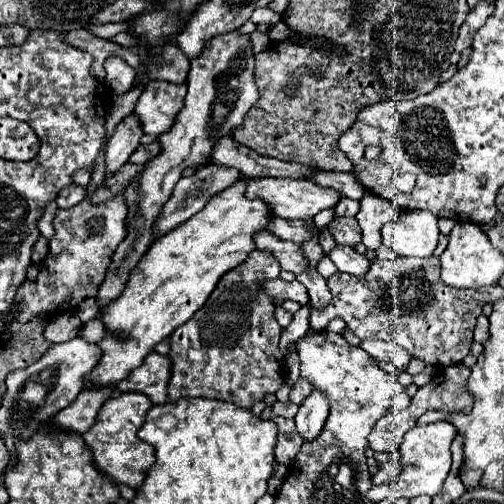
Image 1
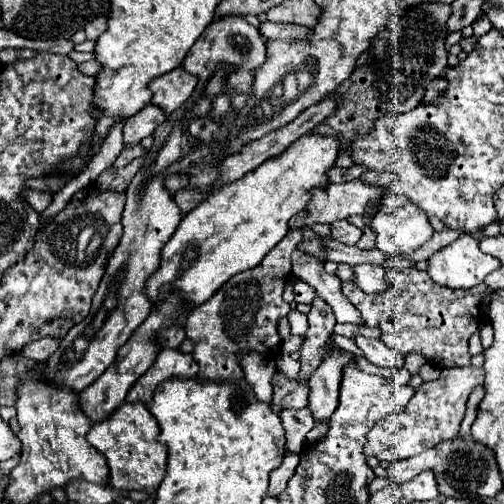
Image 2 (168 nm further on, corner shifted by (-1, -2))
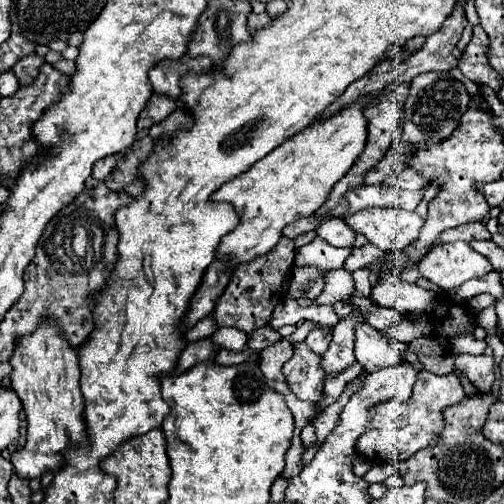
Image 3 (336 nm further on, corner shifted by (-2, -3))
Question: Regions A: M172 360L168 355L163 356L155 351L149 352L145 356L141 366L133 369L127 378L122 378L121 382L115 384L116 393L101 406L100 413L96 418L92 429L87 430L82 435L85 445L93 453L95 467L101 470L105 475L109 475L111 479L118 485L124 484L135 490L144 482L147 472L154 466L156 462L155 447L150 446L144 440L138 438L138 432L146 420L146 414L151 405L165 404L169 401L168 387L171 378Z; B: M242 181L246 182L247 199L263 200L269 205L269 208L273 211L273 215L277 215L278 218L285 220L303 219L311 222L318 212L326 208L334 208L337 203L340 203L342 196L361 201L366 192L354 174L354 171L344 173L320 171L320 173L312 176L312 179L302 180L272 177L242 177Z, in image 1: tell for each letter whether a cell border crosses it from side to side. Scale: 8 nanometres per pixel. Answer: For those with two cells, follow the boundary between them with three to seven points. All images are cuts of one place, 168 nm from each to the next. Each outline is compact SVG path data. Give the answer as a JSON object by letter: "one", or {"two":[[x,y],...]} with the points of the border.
{"A":{"two":[[116,391],[142,393],[152,404]]},"B":{"two":[[311,179],[323,186],[334,187],[342,195]]}}

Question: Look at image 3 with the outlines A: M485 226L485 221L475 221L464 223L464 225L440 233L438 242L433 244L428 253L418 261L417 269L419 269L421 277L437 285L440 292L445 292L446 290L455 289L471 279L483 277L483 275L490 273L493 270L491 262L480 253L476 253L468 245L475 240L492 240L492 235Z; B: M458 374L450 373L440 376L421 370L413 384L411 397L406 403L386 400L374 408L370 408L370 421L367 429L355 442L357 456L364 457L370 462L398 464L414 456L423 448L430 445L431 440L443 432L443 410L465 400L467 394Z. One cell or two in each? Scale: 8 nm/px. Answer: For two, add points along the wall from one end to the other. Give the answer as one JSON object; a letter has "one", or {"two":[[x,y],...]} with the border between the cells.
{"A":{"two":[[438,242],[463,240],[468,243]]},"B":"one"}

